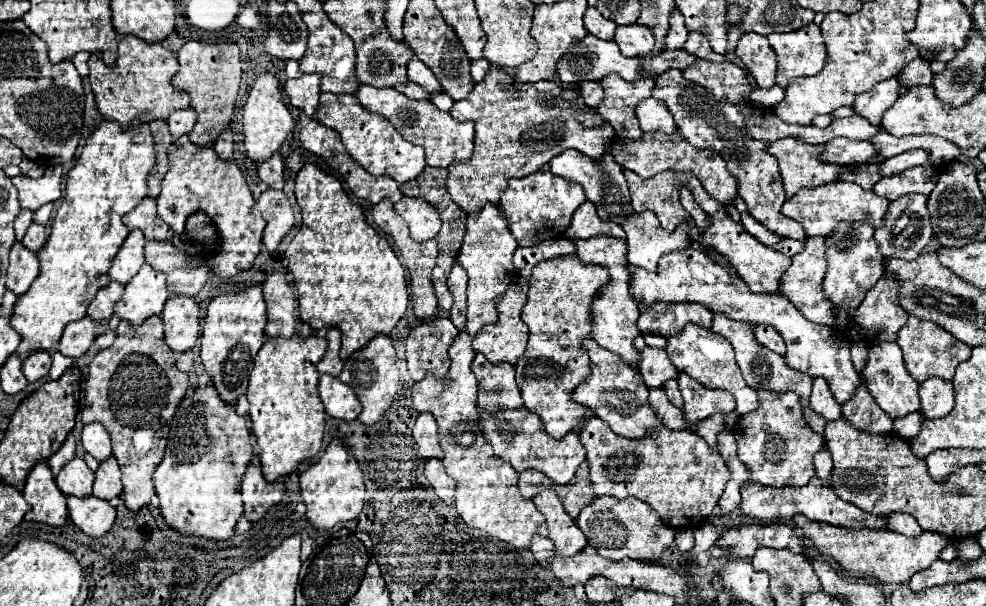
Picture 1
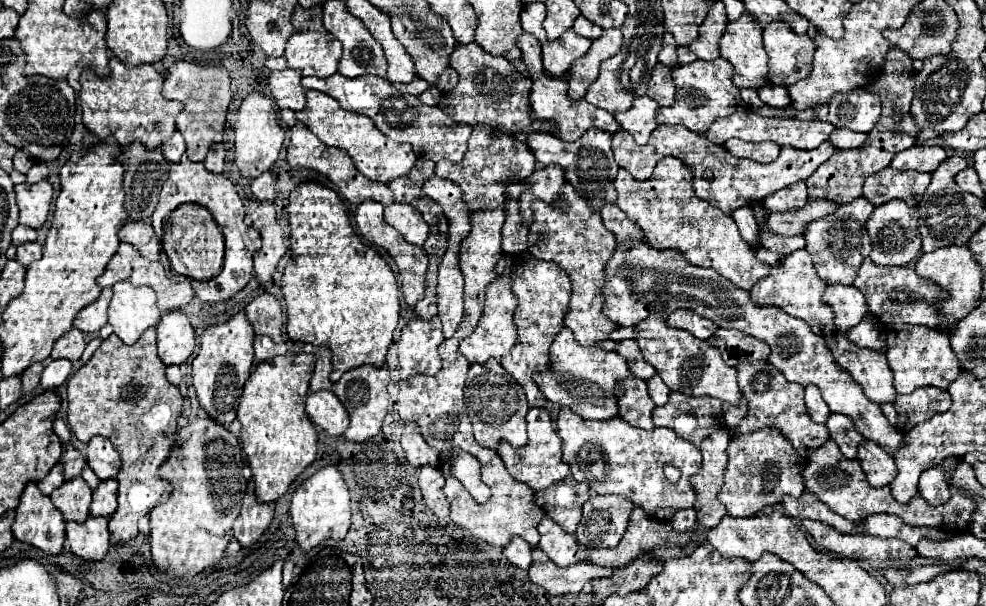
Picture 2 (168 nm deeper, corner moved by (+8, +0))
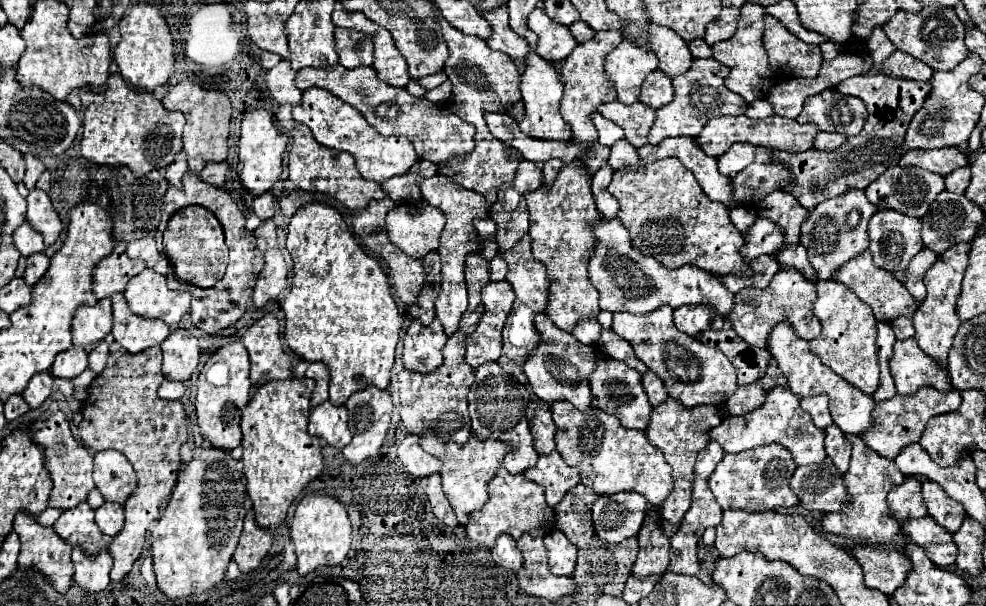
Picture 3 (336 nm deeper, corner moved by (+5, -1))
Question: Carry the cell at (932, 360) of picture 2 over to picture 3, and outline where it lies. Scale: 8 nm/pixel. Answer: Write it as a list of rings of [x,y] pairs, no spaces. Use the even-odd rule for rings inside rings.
[[[916,338],[896,340],[890,358],[890,374],[898,394],[904,396],[912,396],[922,386],[934,386],[940,392],[952,388],[948,372],[920,350]]]

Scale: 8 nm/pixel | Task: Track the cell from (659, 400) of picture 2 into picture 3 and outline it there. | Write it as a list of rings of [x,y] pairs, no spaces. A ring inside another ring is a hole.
[[[650,370],[642,374],[642,386],[644,386],[644,392],[648,394],[648,400],[650,400],[652,408],[660,406],[668,398],[668,392],[666,392],[662,380],[654,372],[650,372]]]

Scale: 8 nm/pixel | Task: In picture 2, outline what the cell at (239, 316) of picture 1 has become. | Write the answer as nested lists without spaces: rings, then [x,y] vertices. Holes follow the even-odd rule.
[[[239,311],[229,321],[211,325],[201,335],[199,353],[193,359],[193,385],[201,407],[215,421],[229,425],[235,419],[243,385],[253,367],[253,327],[245,311]]]

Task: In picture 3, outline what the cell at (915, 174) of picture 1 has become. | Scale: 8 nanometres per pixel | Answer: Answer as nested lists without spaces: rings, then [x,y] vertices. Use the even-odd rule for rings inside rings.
[[[890,166],[874,184],[866,188],[866,196],[880,210],[890,208],[890,210],[898,210],[900,214],[906,214],[912,218],[922,218],[942,190],[944,190],[944,178],[934,172],[922,170],[922,168]]]

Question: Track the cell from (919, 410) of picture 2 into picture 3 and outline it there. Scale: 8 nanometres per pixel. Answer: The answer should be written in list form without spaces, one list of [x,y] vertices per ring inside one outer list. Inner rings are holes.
[[[924,386],[916,394],[912,394],[912,396],[900,396],[900,394],[896,394],[890,400],[876,402],[874,412],[872,412],[872,426],[862,434],[862,440],[874,452],[878,452],[880,456],[884,456],[888,460],[894,460],[894,456],[898,456],[900,448],[904,448],[908,444],[914,444],[914,442],[920,440],[920,436],[924,432],[924,426],[926,426],[926,422],[932,416],[954,412],[960,406],[960,400],[962,398],[960,398],[960,392],[956,388],[952,388],[950,392],[938,392],[932,386]]]

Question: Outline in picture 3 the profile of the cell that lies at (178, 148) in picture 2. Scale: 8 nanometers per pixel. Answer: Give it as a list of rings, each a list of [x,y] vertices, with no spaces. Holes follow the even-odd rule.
[[[180,152],[174,162],[166,168],[166,182],[174,188],[182,188],[182,176],[188,172],[188,164],[186,164],[186,154]]]

